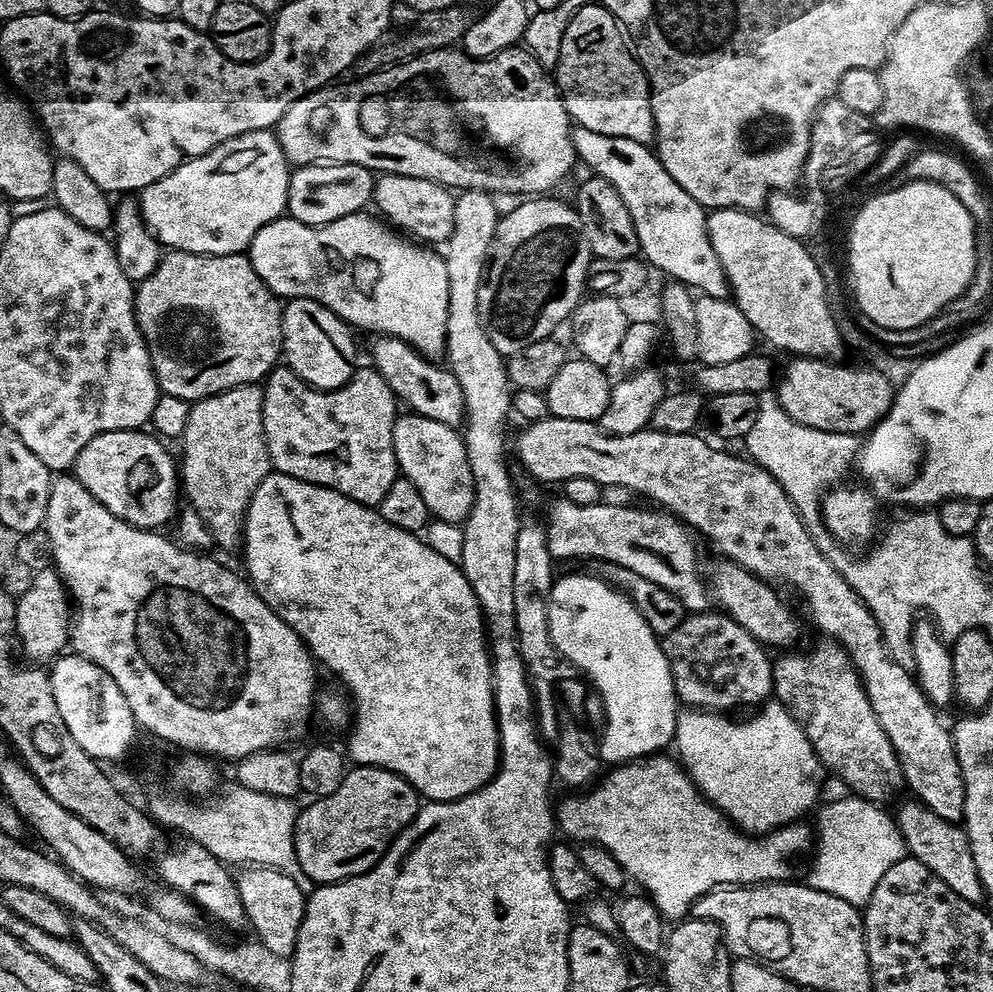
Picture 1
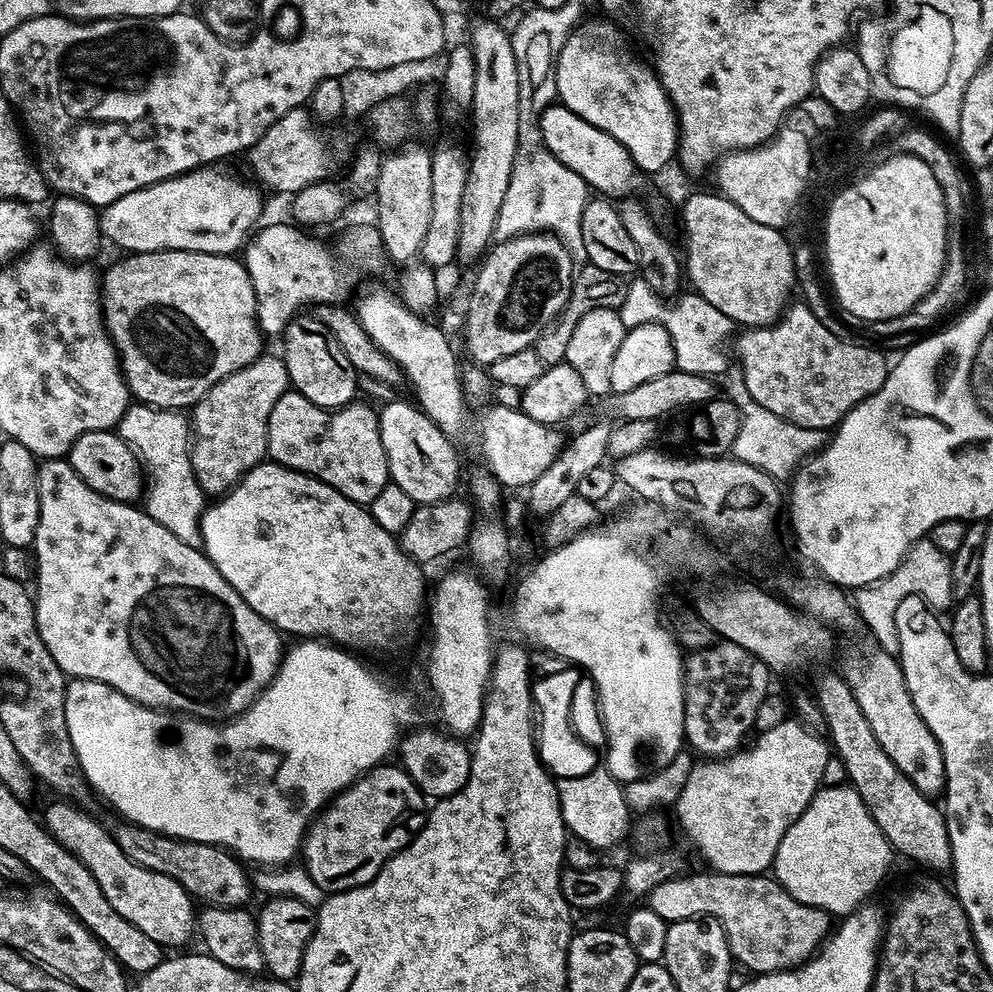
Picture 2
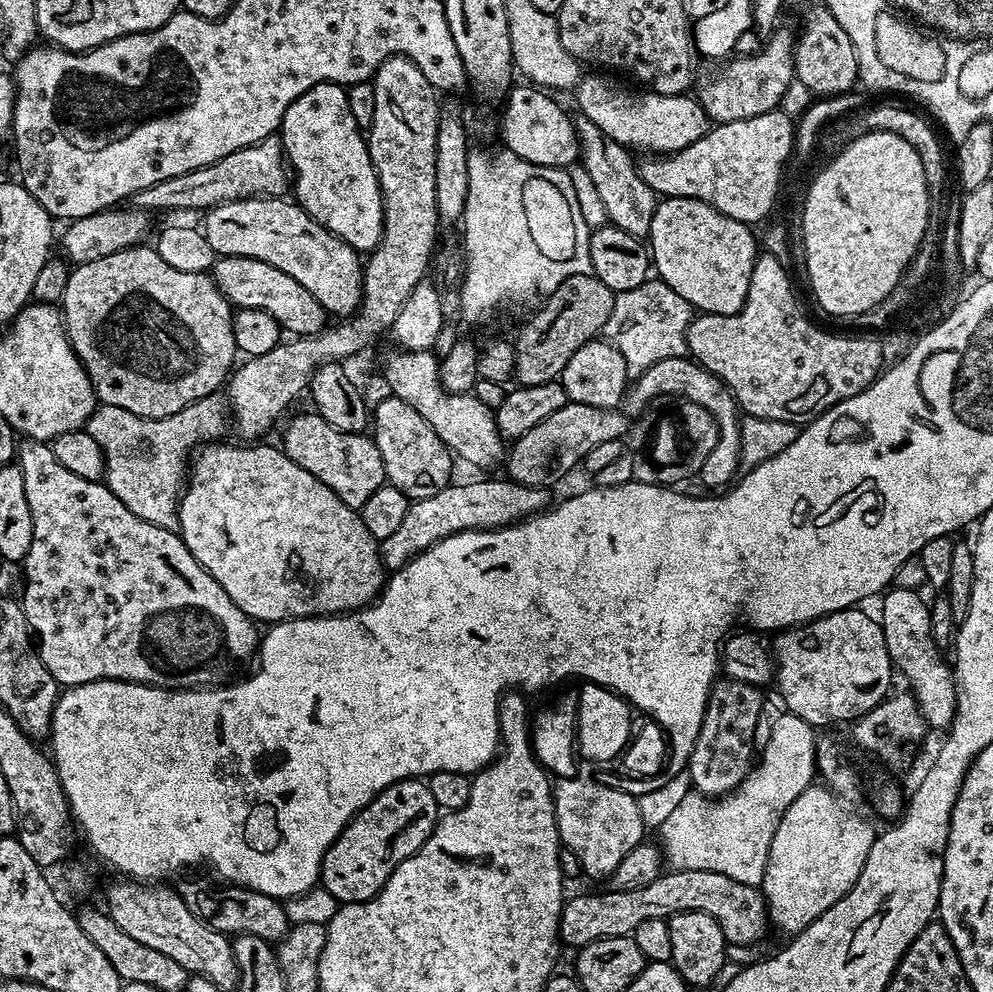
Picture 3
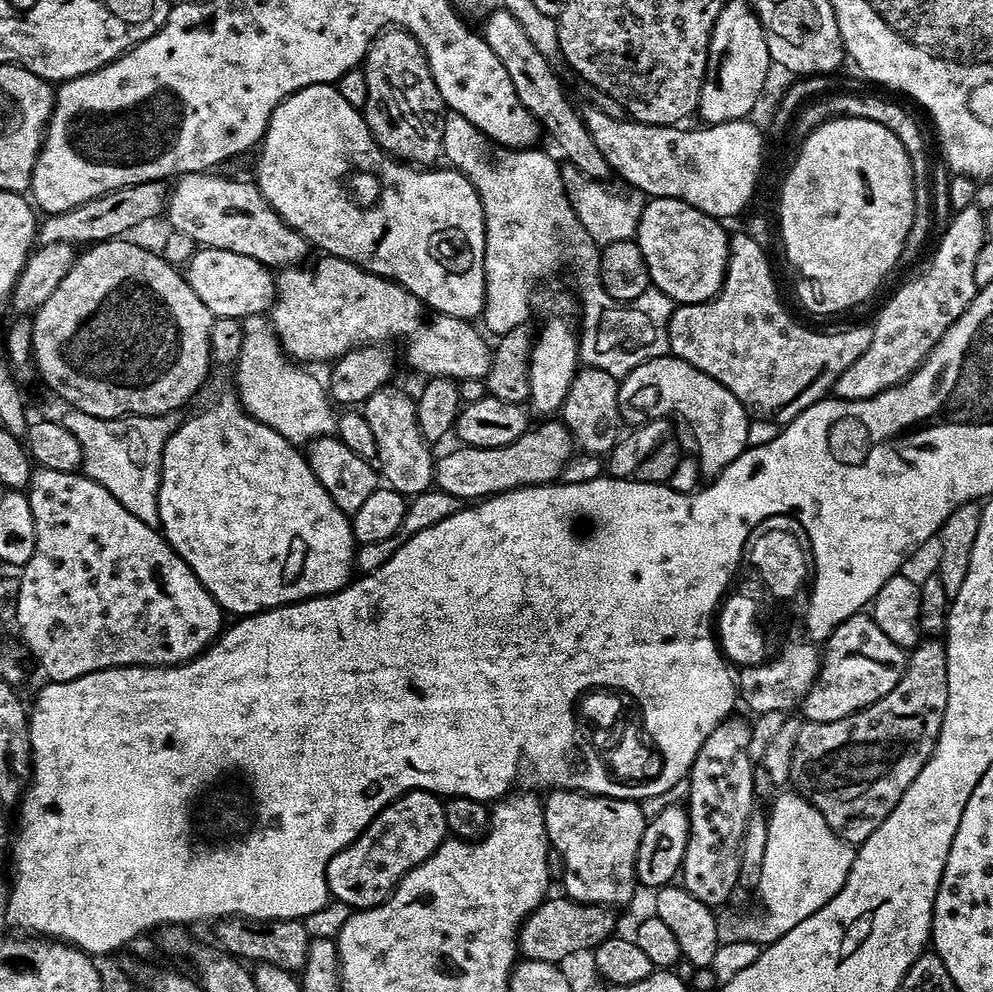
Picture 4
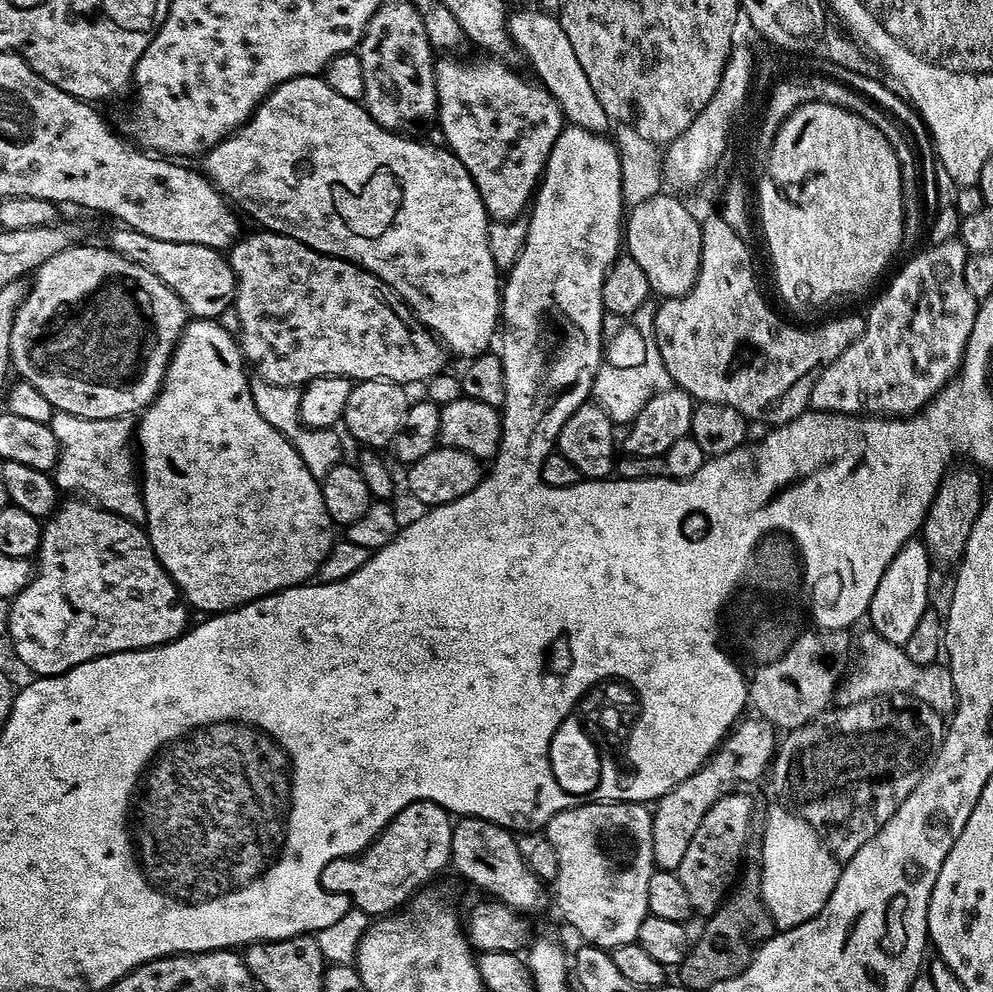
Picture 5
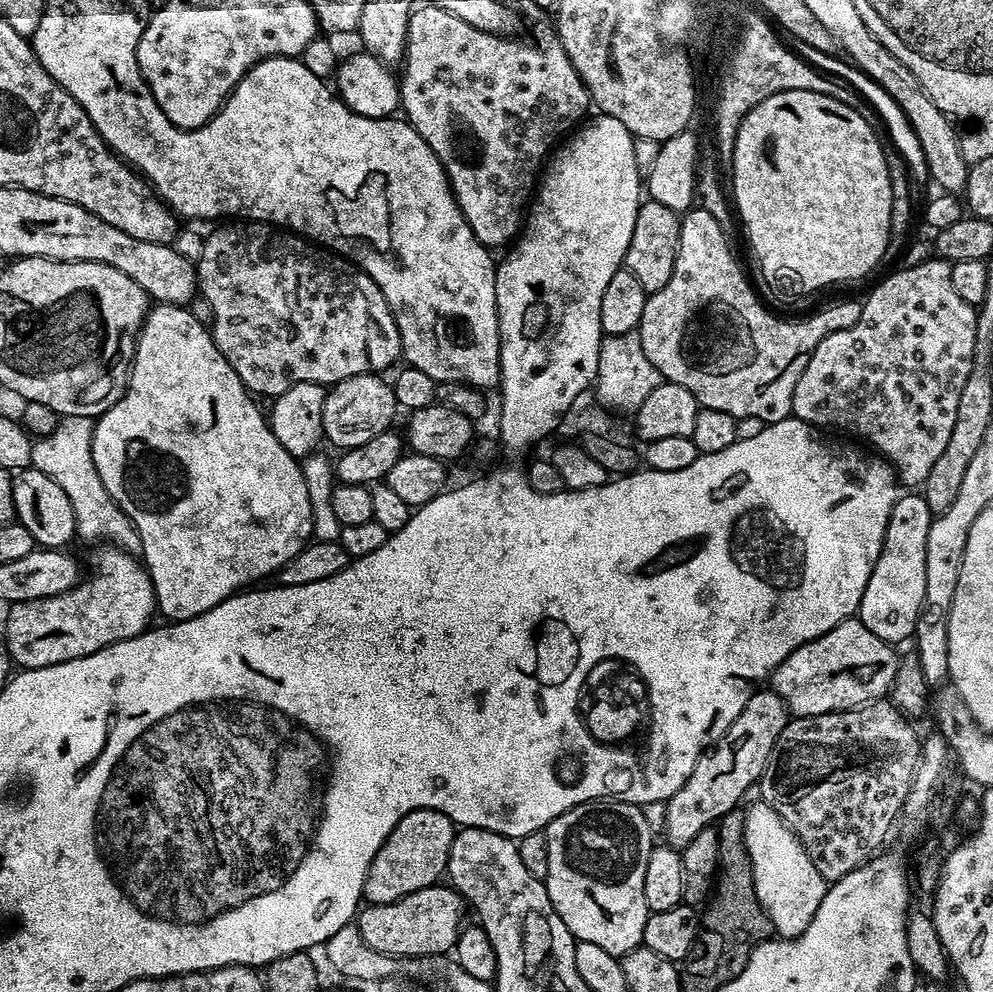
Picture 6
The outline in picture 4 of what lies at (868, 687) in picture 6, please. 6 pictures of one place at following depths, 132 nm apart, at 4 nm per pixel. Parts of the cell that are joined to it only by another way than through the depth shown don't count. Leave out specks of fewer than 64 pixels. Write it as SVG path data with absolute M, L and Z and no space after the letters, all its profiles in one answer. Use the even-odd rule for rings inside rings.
M803 643L786 645L773 660L768 660L765 664L741 667L738 672L738 692L742 697L742 704L752 712L788 712L795 704L797 707L820 672L822 655L815 643Z

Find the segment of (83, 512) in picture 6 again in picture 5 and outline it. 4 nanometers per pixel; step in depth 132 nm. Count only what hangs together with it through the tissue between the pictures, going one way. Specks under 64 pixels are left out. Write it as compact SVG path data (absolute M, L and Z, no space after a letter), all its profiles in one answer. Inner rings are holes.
M53 411L50 421L54 438L58 438L60 453L54 469L54 483L57 489L68 494L83 494L91 498L107 512L118 514L130 522L143 525L146 521L146 506L141 481L138 479L138 464L132 461L132 444L134 448L134 424L129 417L82 418L69 412Z

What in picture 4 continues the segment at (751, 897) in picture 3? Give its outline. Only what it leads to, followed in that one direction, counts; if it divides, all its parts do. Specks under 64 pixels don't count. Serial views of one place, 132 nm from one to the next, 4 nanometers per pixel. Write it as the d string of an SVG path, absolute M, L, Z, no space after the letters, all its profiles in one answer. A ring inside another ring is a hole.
M563 894L554 896L539 904L520 926L518 952L523 959L560 964L575 952L591 953L617 931L616 916L612 913L615 911L611 907L603 904L580 904Z

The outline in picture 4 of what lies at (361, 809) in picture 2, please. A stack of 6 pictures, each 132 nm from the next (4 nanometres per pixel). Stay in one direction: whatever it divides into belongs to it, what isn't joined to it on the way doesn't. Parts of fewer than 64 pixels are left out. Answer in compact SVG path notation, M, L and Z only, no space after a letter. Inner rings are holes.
M415 788L413 792L402 794L396 800L391 800L368 823L366 830L362 830L362 834L358 834L358 838L354 838L354 842L350 842L341 852L334 854L334 858L330 858L324 871L324 880L328 884L329 893L335 899L346 902L354 910L373 908L392 893L392 889L403 878L404 873L414 866L418 866L426 858L430 858L430 854L434 854L434 850L438 850L438 846L448 835L444 800L441 797L434 792L423 792L421 788Z

